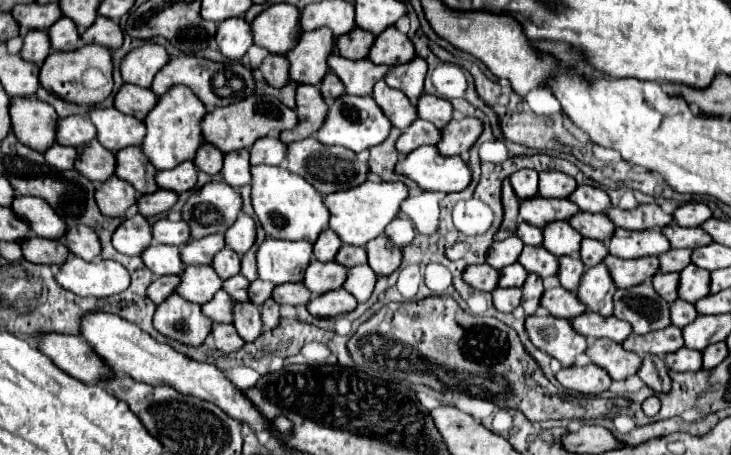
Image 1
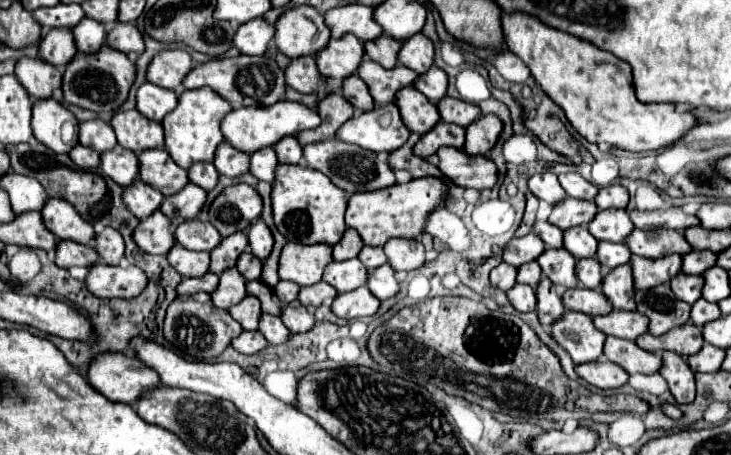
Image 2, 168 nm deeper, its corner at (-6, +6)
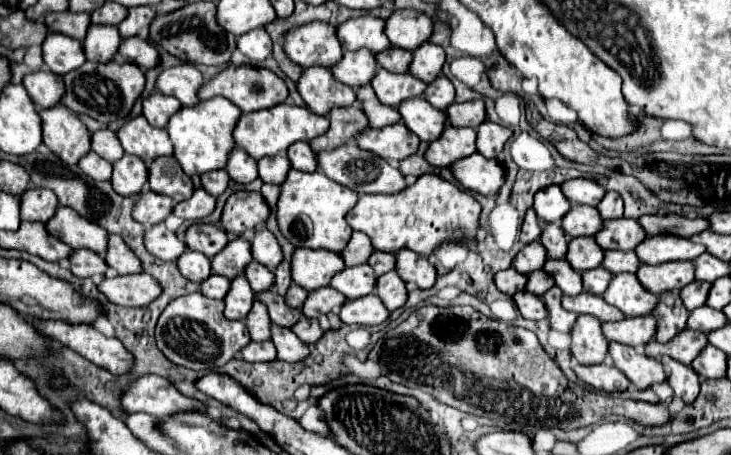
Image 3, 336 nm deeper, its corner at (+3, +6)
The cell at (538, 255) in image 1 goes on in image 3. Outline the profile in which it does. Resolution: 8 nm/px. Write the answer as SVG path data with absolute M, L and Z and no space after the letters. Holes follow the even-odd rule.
M547 258L543 270L555 280L555 284L563 290L563 294L577 296L583 290L583 286L581 286L581 274L577 274L569 266L569 262L565 258L559 258L559 260Z

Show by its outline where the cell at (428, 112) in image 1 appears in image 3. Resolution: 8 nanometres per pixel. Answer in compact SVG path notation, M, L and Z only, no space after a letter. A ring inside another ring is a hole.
M471 100L471 102L463 102L463 104L451 104L445 110L449 124L453 126L469 126L469 128L477 128L483 120L485 120L485 104L483 100Z

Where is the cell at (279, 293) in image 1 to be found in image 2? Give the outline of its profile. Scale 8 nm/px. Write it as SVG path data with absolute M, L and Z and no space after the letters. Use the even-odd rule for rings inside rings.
M318 282L318 284L314 284L314 286L304 286L304 288L300 290L300 294L298 294L298 302L300 302L302 306L306 306L306 308L310 308L310 306L318 308L326 298L334 300L336 296L338 296L338 292L336 292L330 284Z

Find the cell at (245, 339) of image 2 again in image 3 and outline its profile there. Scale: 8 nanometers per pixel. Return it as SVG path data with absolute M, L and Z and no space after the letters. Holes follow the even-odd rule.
M249 342L245 350L241 350L243 360L247 362L269 362L277 358L273 342Z

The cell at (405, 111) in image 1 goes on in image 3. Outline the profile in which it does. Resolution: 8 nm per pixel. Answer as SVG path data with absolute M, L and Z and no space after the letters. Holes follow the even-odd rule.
M407 98L397 106L397 112L401 114L401 122L417 134L423 142L433 142L445 126L445 112L435 110L425 98Z

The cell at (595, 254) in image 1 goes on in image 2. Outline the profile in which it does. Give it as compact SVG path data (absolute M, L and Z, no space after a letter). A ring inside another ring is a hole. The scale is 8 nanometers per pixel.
M600 242L596 258L598 258L598 262L600 262L604 268L612 270L612 268L618 268L618 266L622 266L622 264L628 264L630 258L632 258L632 252L630 252L630 248L628 248L624 242L618 244L618 246L614 246L614 244L610 244L610 242Z

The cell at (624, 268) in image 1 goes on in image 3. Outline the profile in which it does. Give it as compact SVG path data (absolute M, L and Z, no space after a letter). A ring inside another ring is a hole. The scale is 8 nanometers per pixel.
M665 262L661 266L639 264L637 280L651 294L661 294L665 290L679 290L685 284L693 282L693 262Z

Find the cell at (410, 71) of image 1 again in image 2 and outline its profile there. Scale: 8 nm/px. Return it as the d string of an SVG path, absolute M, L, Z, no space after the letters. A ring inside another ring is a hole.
M432 66L432 70L418 76L418 82L414 82L414 88L420 90L426 98L430 98L430 102L436 104L446 96L448 76L438 66Z

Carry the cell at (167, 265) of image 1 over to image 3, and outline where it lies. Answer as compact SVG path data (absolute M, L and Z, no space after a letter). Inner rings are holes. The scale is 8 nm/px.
M187 250L185 254L181 254L175 266L191 282L203 282L211 274L211 260L205 254L199 254L193 250Z

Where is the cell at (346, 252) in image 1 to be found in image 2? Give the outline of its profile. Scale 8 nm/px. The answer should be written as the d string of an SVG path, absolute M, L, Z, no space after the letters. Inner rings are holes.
M364 246L362 252L358 254L358 260L360 260L368 270L376 270L376 268L380 268L382 264L388 262L384 250L382 250L382 248L374 248L374 246Z

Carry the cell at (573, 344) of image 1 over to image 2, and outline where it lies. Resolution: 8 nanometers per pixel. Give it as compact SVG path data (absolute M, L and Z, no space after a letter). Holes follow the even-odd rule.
M566 312L552 326L552 336L576 364L598 360L606 340L606 334L596 330L592 316L582 312Z

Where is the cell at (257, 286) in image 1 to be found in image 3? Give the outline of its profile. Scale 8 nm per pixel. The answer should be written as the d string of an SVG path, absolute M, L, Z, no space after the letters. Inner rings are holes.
M297 284L289 286L289 290L287 290L287 294L285 294L285 300L287 300L289 306L293 306L293 308L301 306L305 298L307 298L307 290L303 290L303 288L297 286Z

